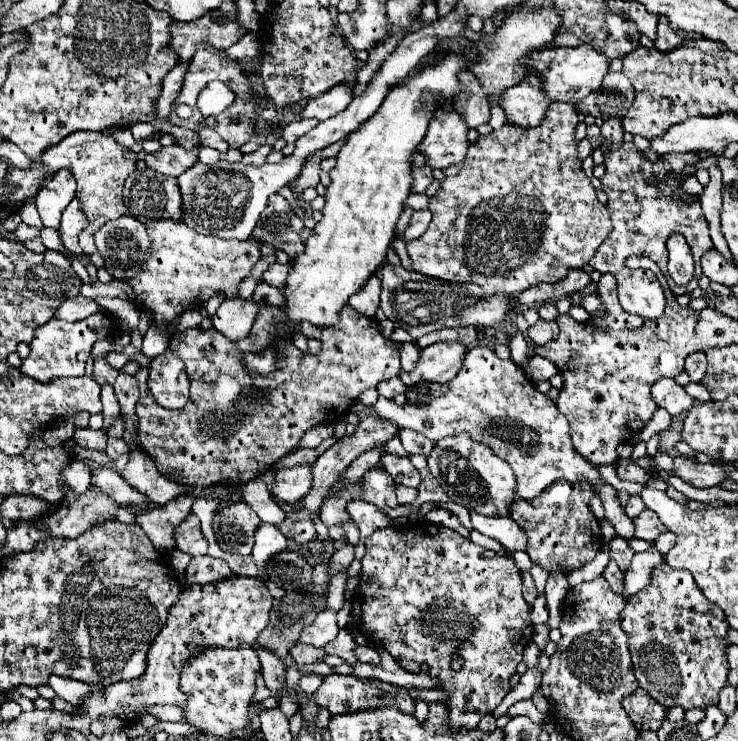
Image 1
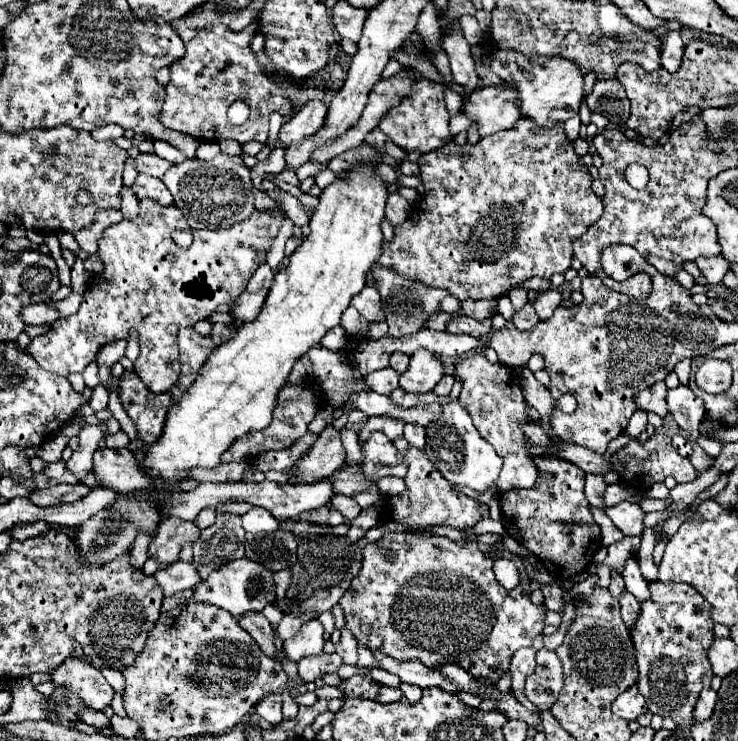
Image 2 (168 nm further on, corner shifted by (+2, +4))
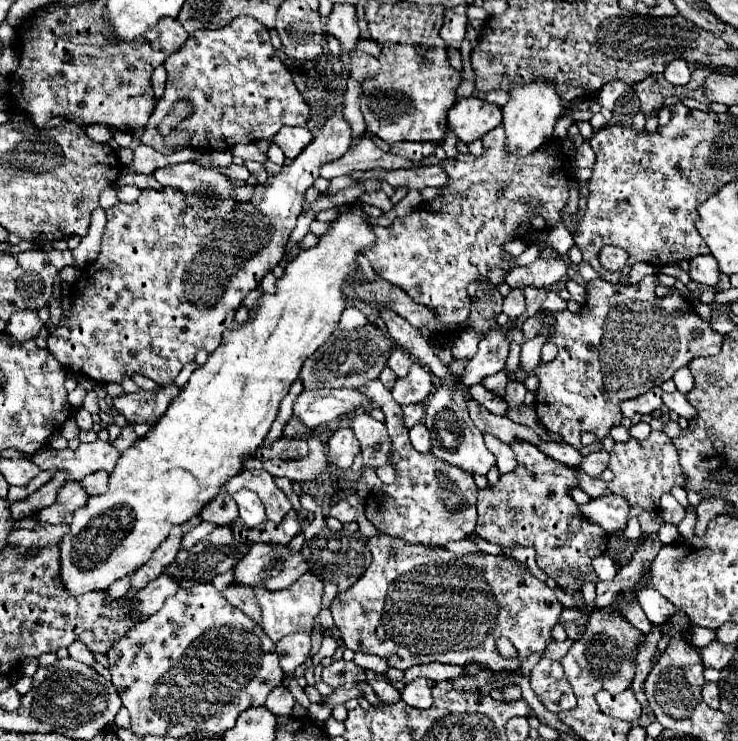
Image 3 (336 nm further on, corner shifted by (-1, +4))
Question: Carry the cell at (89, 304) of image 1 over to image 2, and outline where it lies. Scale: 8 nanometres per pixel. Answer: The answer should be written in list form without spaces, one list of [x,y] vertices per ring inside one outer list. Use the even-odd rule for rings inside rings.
[[[36,303],[36,305],[24,307],[22,317],[26,325],[46,325],[46,323],[52,323],[54,319],[60,319],[62,315],[54,303]]]

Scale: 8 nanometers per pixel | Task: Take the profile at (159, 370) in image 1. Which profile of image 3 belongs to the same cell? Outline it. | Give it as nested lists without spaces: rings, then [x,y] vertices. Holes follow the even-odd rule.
[[[333,115],[331,119],[325,121],[323,129],[317,131],[319,137],[315,137],[307,147],[305,151],[291,163],[291,165],[283,165],[283,169],[277,173],[277,175],[271,175],[263,185],[255,185],[255,191],[251,195],[251,199],[247,203],[237,203],[237,211],[221,217],[221,219],[201,219],[195,215],[195,211],[185,203],[185,195],[183,191],[177,191],[173,187],[163,187],[161,191],[155,191],[155,189],[143,189],[139,199],[135,203],[117,203],[115,207],[109,207],[107,209],[107,225],[105,225],[105,231],[103,231],[103,243],[101,243],[101,253],[99,257],[81,271],[79,279],[75,281],[75,287],[73,287],[73,303],[71,303],[71,309],[77,309],[71,311],[71,315],[53,331],[53,335],[49,337],[49,351],[53,353],[53,357],[63,365],[67,367],[69,371],[75,371],[75,373],[83,373],[85,377],[97,381],[97,383],[121,383],[121,379],[125,377],[133,377],[133,375],[143,375],[151,381],[155,381],[157,385],[169,385],[173,383],[173,379],[179,375],[179,371],[183,369],[185,363],[191,363],[197,355],[199,349],[205,349],[207,353],[213,353],[219,345],[221,345],[221,339],[223,339],[223,331],[229,329],[233,325],[233,317],[235,317],[235,311],[239,309],[239,305],[243,303],[245,295],[255,289],[261,279],[265,277],[265,273],[273,271],[275,265],[281,261],[283,257],[283,251],[285,251],[285,245],[287,245],[287,239],[291,235],[291,231],[295,229],[295,221],[297,221],[297,215],[301,215],[303,211],[303,197],[305,197],[305,191],[313,185],[313,181],[319,177],[319,167],[333,161],[333,159],[339,159],[341,155],[345,155],[345,151],[349,149],[351,145],[351,129],[349,129],[349,123],[343,119],[343,115]]]

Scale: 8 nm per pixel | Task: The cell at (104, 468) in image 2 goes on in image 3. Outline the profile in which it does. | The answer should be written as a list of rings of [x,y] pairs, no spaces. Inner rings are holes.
[[[93,441],[93,443],[81,443],[75,451],[61,449],[41,449],[31,455],[31,461],[41,469],[55,475],[57,471],[65,471],[67,479],[81,481],[85,475],[95,473],[99,469],[113,471],[115,463],[119,459],[119,451],[109,441]]]

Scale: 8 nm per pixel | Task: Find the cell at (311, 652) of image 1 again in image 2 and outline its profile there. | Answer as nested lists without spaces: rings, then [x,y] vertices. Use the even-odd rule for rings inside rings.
[[[338,653],[310,655],[310,657],[298,661],[298,675],[304,681],[314,681],[314,679],[322,677],[324,673],[336,673],[336,669],[340,665],[342,665],[342,659]]]

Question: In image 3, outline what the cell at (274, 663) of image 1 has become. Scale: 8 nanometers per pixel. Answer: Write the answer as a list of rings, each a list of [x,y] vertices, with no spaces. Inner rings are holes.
[[[229,583],[223,591],[223,595],[229,599],[229,603],[237,609],[241,609],[247,617],[251,617],[255,623],[261,625],[261,609],[255,601],[255,593],[249,587],[237,587],[237,583]]]

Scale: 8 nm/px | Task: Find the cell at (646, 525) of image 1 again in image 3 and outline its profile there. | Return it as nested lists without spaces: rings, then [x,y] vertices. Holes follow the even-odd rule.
[[[601,495],[591,499],[587,505],[579,505],[577,513],[589,521],[601,525],[607,533],[621,531],[627,525],[629,503],[619,495]]]

